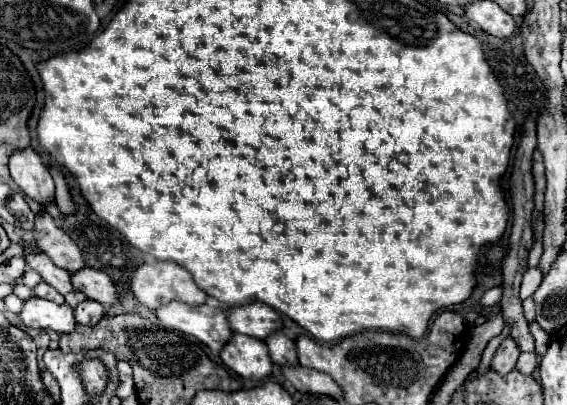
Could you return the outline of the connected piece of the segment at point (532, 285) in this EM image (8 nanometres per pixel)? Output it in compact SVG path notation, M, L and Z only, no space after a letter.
M529 268L529 270L525 272L525 276L523 276L521 290L519 290L519 298L521 298L521 300L529 298L539 284L541 284L541 270L539 270L539 268Z

